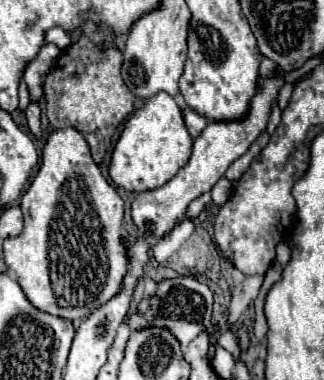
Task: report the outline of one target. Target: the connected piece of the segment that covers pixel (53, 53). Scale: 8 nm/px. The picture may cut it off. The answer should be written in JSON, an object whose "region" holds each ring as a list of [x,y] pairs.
{"region":[[[48,44],[40,50],[40,54],[28,62],[28,66],[24,68],[24,82],[28,84],[28,90],[30,90],[30,98],[34,102],[42,100],[42,84],[44,84],[44,76],[48,74],[52,62],[58,58],[60,54],[60,48],[54,46],[54,44]]]}

